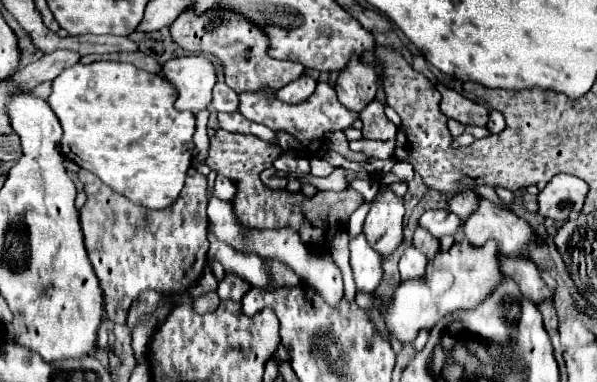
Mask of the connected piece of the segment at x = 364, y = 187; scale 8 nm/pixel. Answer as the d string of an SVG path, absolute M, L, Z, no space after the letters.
M354 179L350 182L351 188L358 191L364 198L364 203L371 203L378 194L378 182L373 180Z

